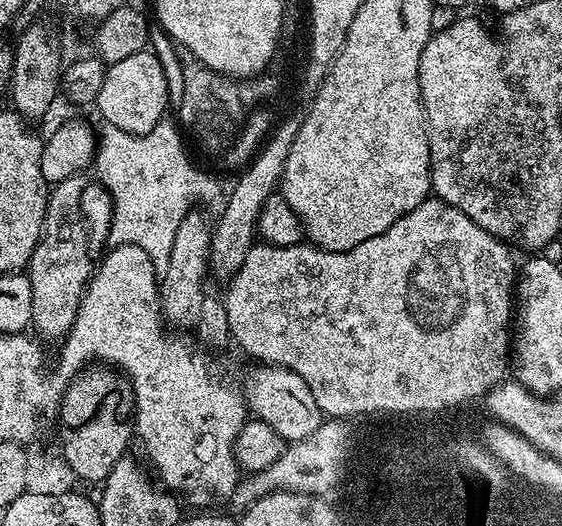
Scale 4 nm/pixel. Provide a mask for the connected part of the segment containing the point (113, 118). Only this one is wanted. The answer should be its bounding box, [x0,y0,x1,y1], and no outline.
[95,48,169,135]

